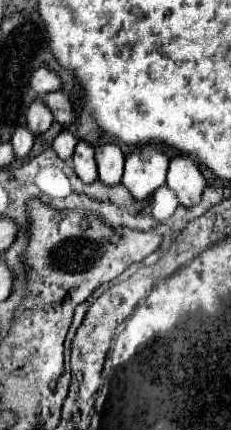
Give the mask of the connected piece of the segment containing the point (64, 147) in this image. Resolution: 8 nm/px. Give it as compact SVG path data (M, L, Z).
M62 130L62 132L56 136L52 148L54 148L54 152L58 154L58 158L70 160L72 154L74 154L74 144L76 144L76 142L78 142L78 138L76 138L72 132Z

